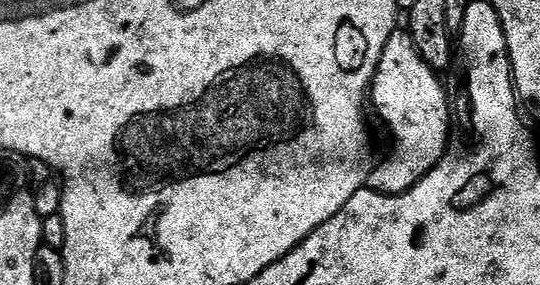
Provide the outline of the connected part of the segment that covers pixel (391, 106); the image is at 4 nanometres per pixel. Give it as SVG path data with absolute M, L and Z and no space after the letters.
M396 28L388 43L384 43L380 63L368 90L372 109L378 112L379 119L386 124L394 140L394 150L374 169L373 184L381 192L391 195L407 193L425 173L447 156L452 101L446 98L446 89L434 74L434 69L435 66L420 55L412 35L405 28Z

